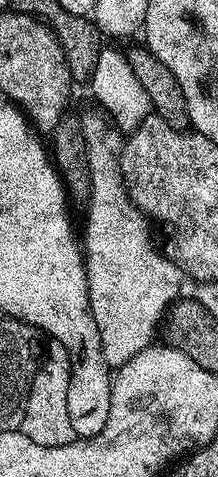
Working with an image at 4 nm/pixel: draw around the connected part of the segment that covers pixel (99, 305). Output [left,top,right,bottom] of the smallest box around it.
[81,111,182,369]

